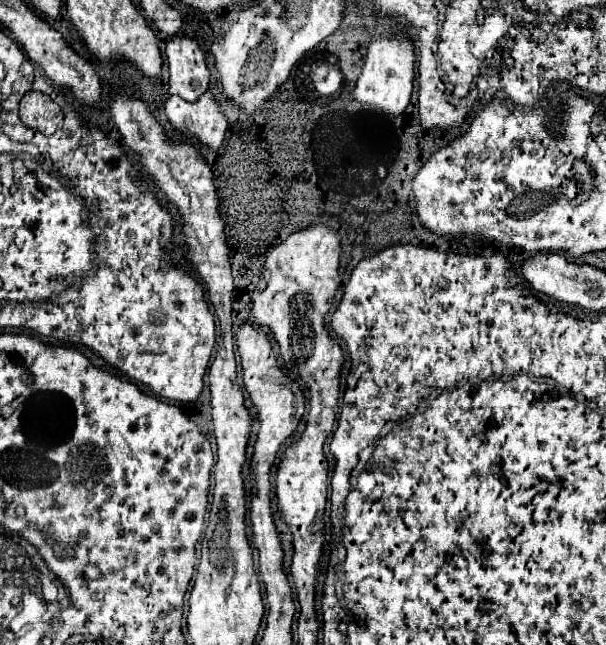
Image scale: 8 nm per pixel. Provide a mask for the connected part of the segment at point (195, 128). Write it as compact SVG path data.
M207 91L199 101L189 103L177 95L165 103L165 115L175 131L191 133L201 145L217 151L223 145L227 121L213 95Z

